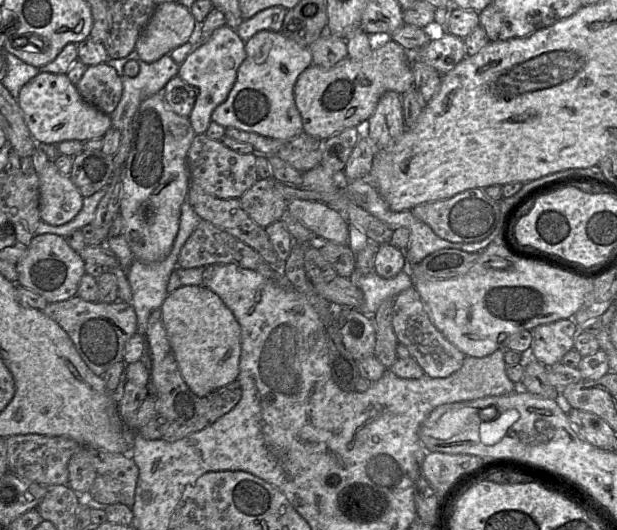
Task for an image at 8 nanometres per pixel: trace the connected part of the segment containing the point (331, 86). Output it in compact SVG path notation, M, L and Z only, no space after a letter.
M390 38L374 41L375 48L368 58L356 61L348 56L328 69L312 64L299 75L294 86L294 102L302 118L303 132L325 141L344 129L357 127L358 132L366 132L367 136L367 122L381 96L388 91L402 95L414 88L411 53Z

